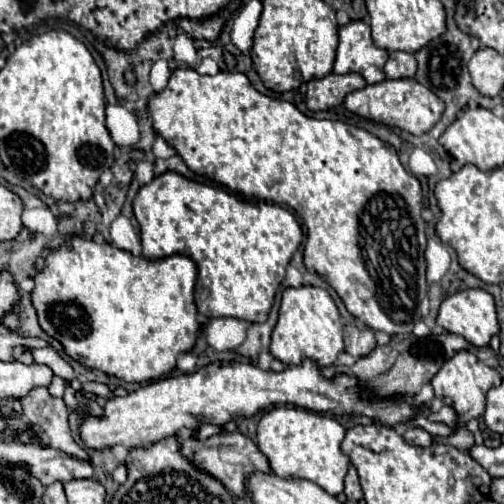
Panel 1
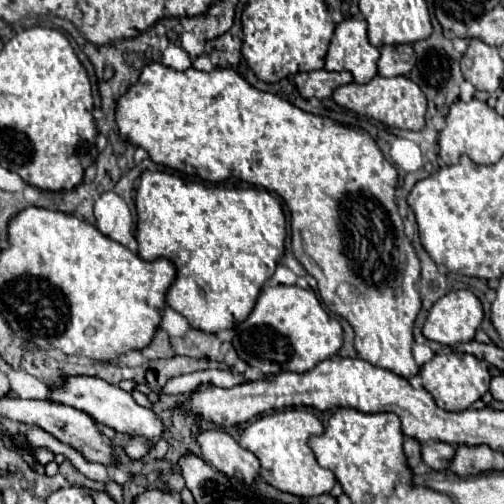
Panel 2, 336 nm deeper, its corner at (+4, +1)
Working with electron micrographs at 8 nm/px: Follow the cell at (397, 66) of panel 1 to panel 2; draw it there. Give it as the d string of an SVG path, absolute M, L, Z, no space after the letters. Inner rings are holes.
M410 44L380 48L380 60L378 60L378 74L380 76L388 76L388 78L406 76L414 64L416 64L416 54Z

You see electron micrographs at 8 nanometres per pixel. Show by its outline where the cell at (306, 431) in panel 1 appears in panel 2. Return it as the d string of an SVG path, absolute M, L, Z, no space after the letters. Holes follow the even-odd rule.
M288 408L264 414L250 422L240 434L240 446L250 450L260 460L260 478L266 484L298 496L318 496L330 492L336 484L336 476L316 462L314 452L308 446L308 438L322 432L324 426L312 412Z

